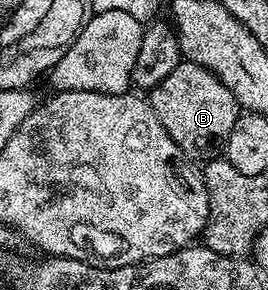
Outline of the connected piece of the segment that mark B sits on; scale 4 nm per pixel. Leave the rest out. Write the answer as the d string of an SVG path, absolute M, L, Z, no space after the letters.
M181 60L178 68L162 80L162 84L155 86L147 95L148 102L154 108L154 116L162 120L162 128L178 144L178 148L189 156L195 154L211 155L225 145L230 136L230 128L240 118L242 108L236 103L236 98L204 66L199 66L187 60Z

